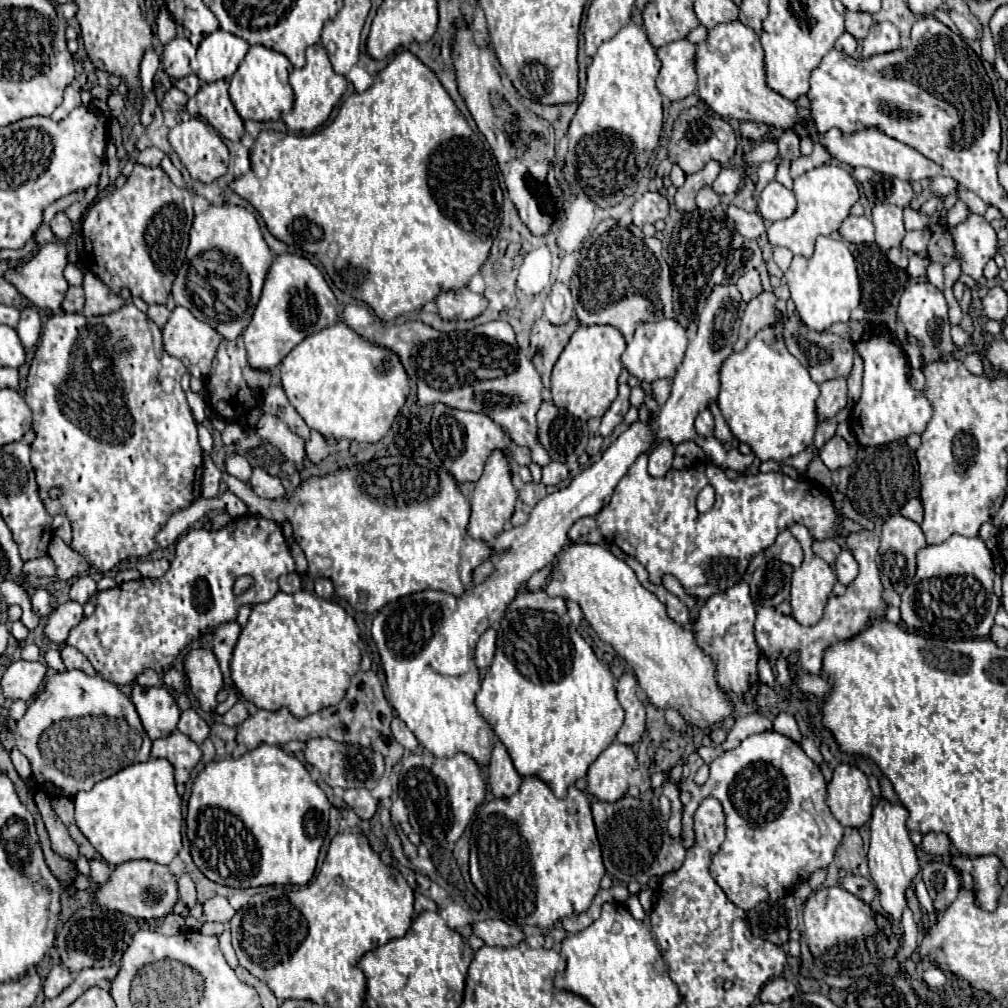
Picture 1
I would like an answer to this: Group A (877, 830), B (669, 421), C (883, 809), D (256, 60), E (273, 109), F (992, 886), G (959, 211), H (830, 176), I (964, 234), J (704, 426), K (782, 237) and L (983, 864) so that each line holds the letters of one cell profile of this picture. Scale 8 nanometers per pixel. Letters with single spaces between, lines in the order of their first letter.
A C
B
D E
F L
G
H K
I
J

